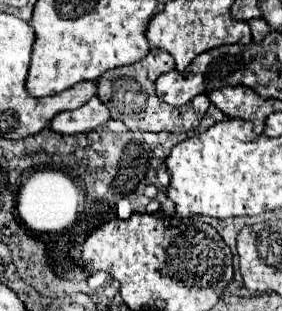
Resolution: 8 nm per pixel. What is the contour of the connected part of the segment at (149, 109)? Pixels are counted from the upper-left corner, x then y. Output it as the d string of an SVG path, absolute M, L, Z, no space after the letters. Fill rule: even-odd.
M152 49L142 59L142 63L120 67L120 71L108 71L108 75L102 75L98 79L98 93L96 95L108 107L110 117L122 121L128 129L188 133L200 125L200 119L204 117L206 109L210 107L210 99L206 95L200 95L182 107L172 107L172 105L164 103L162 99L158 99L156 91L154 91L154 83L162 73L168 73L172 69L174 69L172 55L168 55L160 49Z

